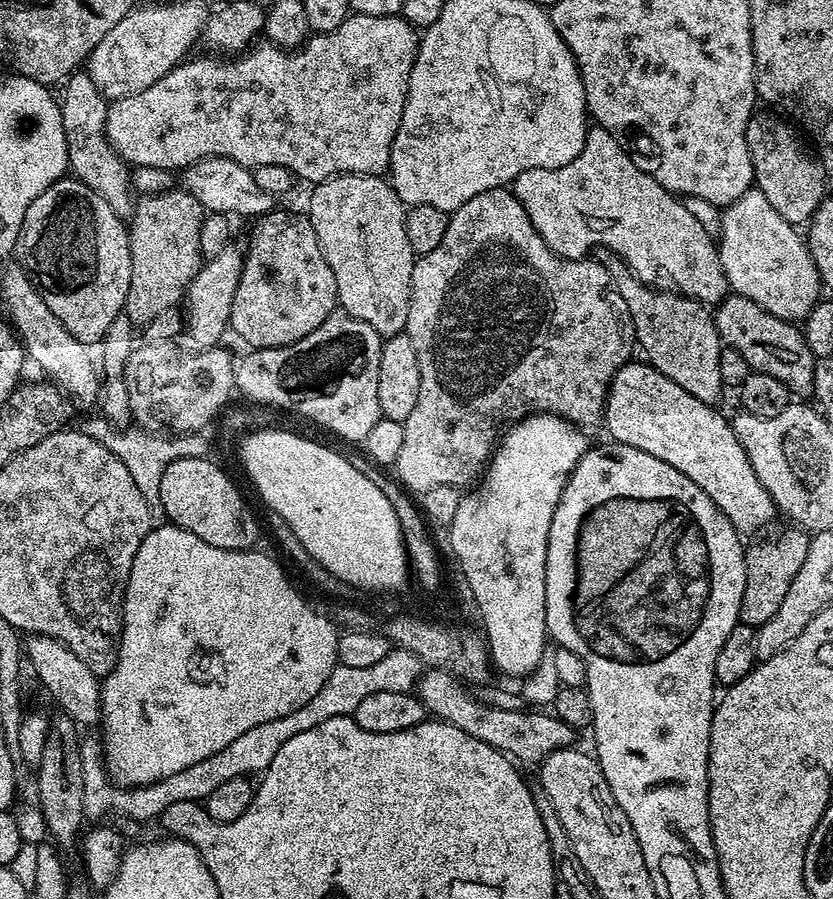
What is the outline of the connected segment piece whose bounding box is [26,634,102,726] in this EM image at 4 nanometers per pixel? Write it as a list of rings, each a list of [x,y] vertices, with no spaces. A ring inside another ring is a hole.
[[[29,635],[26,640],[26,660],[32,663],[32,668],[36,671],[36,676],[40,679],[40,684],[52,695],[52,700],[57,704],[59,711],[75,722],[78,726],[84,724],[99,725],[102,720],[100,710],[100,685],[97,673],[91,672],[70,650],[68,646],[60,640],[55,640],[49,636]]]

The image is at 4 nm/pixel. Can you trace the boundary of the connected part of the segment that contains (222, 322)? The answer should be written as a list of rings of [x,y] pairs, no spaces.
[[[235,243],[226,246],[214,258],[204,260],[200,265],[198,274],[190,282],[186,293],[186,336],[193,340],[197,349],[215,348],[230,328],[232,319],[232,303],[234,302],[234,290],[238,290],[238,282],[242,278],[244,269],[243,247],[236,248]]]

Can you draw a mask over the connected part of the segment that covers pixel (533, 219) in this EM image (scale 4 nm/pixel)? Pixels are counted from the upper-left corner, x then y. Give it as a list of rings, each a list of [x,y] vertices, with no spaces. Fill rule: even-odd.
[[[589,127],[582,154],[578,154],[574,162],[566,162],[566,166],[557,168],[535,168],[518,174],[514,191],[534,230],[542,234],[546,246],[567,260],[585,259],[595,244],[604,244],[600,246],[615,256],[621,256],[629,270],[644,284],[659,285],[659,280],[665,276],[672,283],[669,285],[681,296],[689,296],[709,306],[720,304],[730,295],[717,241],[702,226],[702,222],[698,222],[698,218],[686,210],[683,199],[667,192],[650,174],[638,170],[620,139],[605,128]]]

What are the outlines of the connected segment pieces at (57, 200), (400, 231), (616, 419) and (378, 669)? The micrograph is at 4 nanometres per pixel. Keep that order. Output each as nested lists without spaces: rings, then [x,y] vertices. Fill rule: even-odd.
[[[75,178],[55,180],[49,188],[42,190],[42,194],[38,194],[38,198],[34,198],[34,202],[30,202],[30,206],[26,210],[26,218],[22,222],[20,236],[16,240],[14,252],[17,257],[20,255],[18,257],[20,267],[31,276],[32,283],[40,289],[42,302],[46,302],[46,306],[50,306],[51,312],[54,313],[54,318],[58,318],[58,322],[62,322],[62,326],[66,326],[66,330],[70,330],[70,334],[74,334],[74,338],[78,338],[78,342],[89,346],[99,345],[100,339],[106,334],[106,330],[110,330],[110,322],[114,322],[114,318],[123,313],[126,294],[130,290],[130,242],[128,241],[128,228],[120,215],[114,210],[110,210],[110,202],[106,202],[106,198],[94,194],[94,190],[90,186],[86,186],[81,180]]]
[[[346,172],[323,180],[311,191],[306,218],[334,274],[339,307],[349,316],[358,316],[362,322],[374,326],[374,330],[382,338],[401,335],[406,329],[406,318],[410,314],[412,279],[418,259],[417,253],[410,246],[410,238],[406,238],[406,205],[400,201],[391,183],[383,175],[367,176]]]
[[[629,362],[614,374],[612,384],[608,388],[608,398],[604,402],[603,427],[608,427],[608,432],[617,444],[634,446],[638,450],[646,450],[646,454],[654,454],[654,458],[662,458],[674,470],[686,474],[694,486],[698,486],[726,514],[726,518],[736,527],[741,534],[756,532],[764,528],[775,516],[778,516],[776,504],[770,498],[766,486],[758,482],[754,474],[754,466],[750,466],[750,458],[742,450],[742,442],[734,434],[729,417],[723,416],[713,405],[694,398],[694,394],[686,394],[678,382],[670,382],[666,374],[662,374],[647,362]]]
[[[393,648],[390,654],[386,654],[386,658],[382,658],[382,662],[374,662],[374,666],[355,668],[337,663],[336,669],[326,678],[322,690],[318,690],[318,694],[314,694],[310,702],[294,710],[294,714],[286,714],[286,718],[274,718],[274,722],[262,722],[262,726],[253,726],[246,730],[246,734],[234,738],[234,742],[230,742],[226,750],[218,750],[218,754],[202,758],[202,762],[195,766],[186,766],[186,770],[178,770],[178,774],[174,774],[171,780],[152,784],[152,808],[148,808],[148,804],[142,808],[151,818],[159,818],[162,810],[170,806],[170,802],[204,802],[222,783],[232,778],[251,774],[250,772],[263,773],[270,762],[274,762],[274,754],[278,754],[278,750],[282,750],[282,745],[290,742],[294,734],[302,734],[302,730],[310,730],[310,726],[318,726],[318,722],[326,722],[326,718],[352,716],[369,694],[378,694],[382,690],[412,692],[419,685],[421,675],[420,660],[401,648]]]

